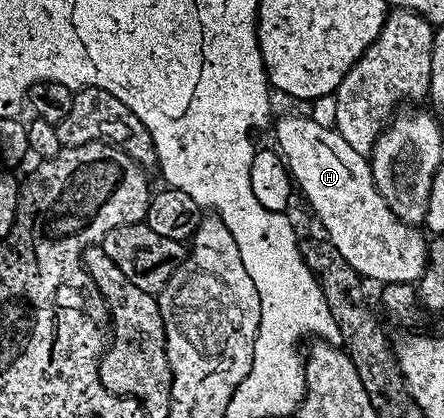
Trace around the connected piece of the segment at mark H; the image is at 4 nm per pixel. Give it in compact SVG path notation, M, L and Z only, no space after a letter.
M286 116L276 124L273 125L274 136L278 139L276 148L290 173L290 179L296 185L297 191L299 188L303 198L310 203L315 218L326 231L323 232L325 239L338 251L340 258L344 258L344 262L348 262L348 266L352 266L352 270L356 270L359 276L367 281L378 280L379 285L414 284L419 281L426 268L427 237L422 237L417 227L398 219L394 211L386 205L374 185L367 157L352 150L352 146L344 142L337 128L325 128L318 120L309 120L306 116Z

